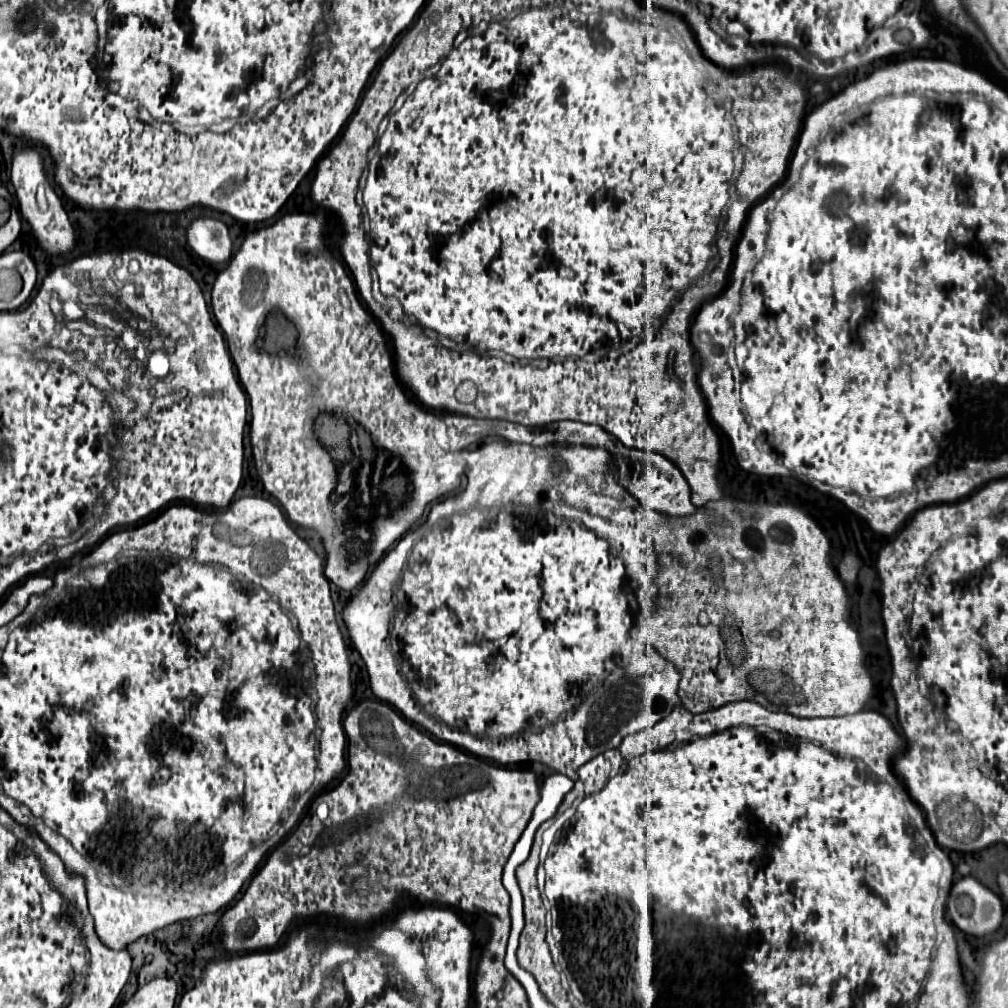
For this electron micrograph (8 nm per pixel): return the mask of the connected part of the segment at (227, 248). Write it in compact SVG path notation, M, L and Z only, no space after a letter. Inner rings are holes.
M196 217L186 227L188 245L206 261L226 263L232 255L228 227L212 217Z

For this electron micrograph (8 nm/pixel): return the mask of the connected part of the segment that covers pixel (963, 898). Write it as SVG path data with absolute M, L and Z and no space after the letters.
M962 877L952 885L948 897L952 923L972 937L994 933L1004 917L1002 899L974 877Z

